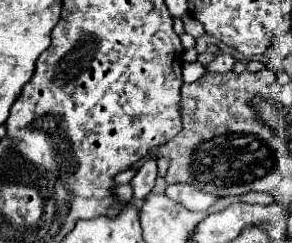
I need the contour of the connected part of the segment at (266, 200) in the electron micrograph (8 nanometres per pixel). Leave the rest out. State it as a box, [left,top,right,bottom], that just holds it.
[238,192,274,204]

